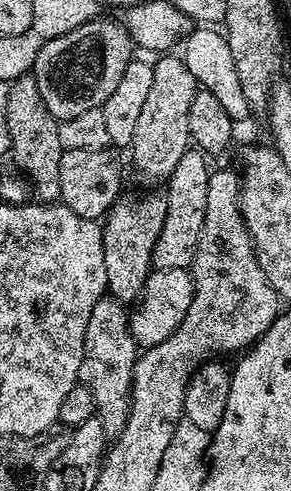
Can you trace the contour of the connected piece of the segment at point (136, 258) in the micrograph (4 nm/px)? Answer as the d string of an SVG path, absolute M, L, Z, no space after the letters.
M143 193L140 197L123 195L111 206L102 222L107 293L116 297L124 307L138 302L143 295L153 268L153 247L157 243L157 235L161 235L161 227L165 227L166 210L166 196L159 194L158 197L155 193Z

